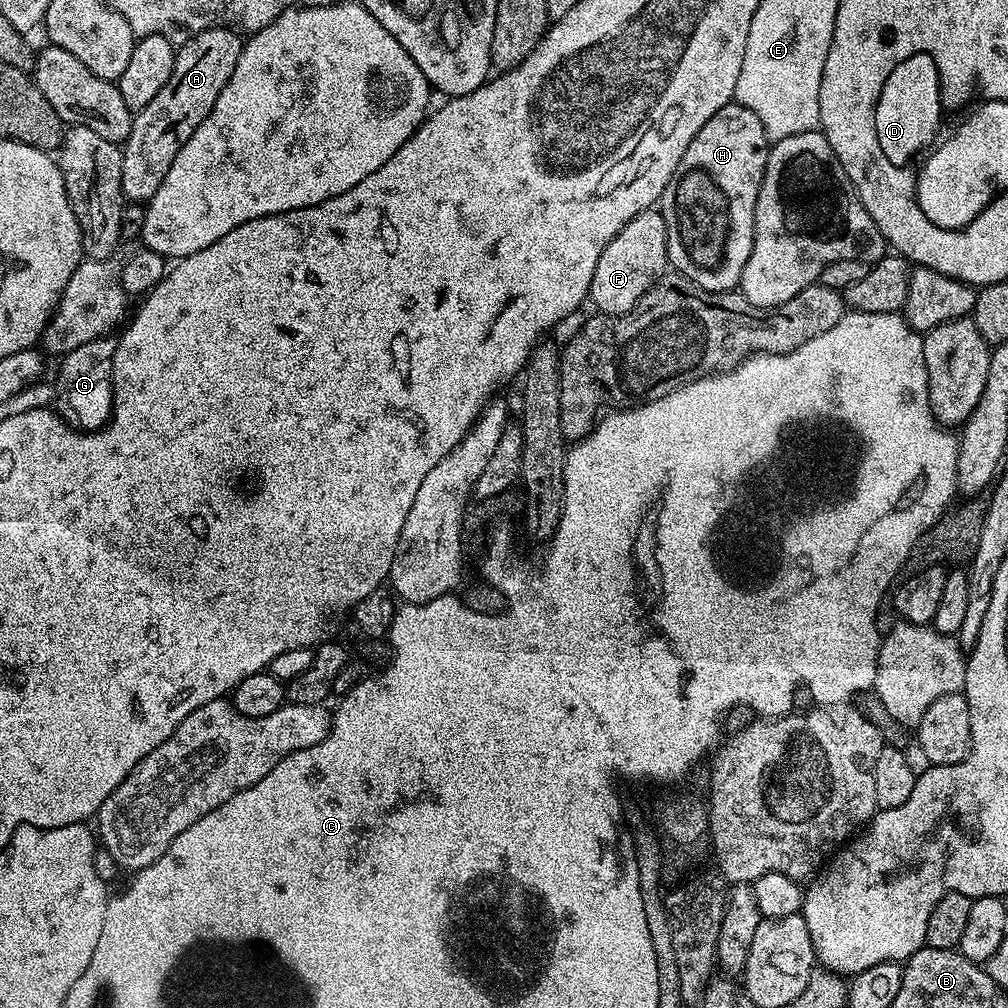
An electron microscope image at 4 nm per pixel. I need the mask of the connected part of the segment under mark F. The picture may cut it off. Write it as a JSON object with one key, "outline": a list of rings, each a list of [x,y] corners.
{"outline":[[[648,208],[642,214],[630,218],[622,230],[602,250],[598,266],[594,266],[594,278],[590,282],[588,300],[597,313],[621,316],[630,310],[669,271],[668,235],[664,215],[656,208]]]}

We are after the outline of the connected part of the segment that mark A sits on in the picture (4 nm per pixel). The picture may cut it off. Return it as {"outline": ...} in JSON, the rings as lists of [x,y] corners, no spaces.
{"outline":[[[227,26],[207,28],[186,43],[179,45],[174,70],[170,74],[166,86],[162,86],[162,90],[158,90],[158,94],[154,94],[154,98],[150,98],[150,102],[146,102],[146,106],[133,115],[132,129],[128,139],[122,145],[124,154],[122,158],[122,190],[129,201],[147,202],[152,199],[158,186],[162,186],[162,178],[166,178],[166,170],[170,170],[174,158],[178,158],[178,150],[182,150],[182,146],[186,146],[190,134],[194,134],[194,130],[198,130],[198,126],[202,126],[206,114],[210,114],[210,110],[214,110],[214,102],[218,102],[218,94],[222,94],[222,86],[226,86],[226,82],[230,82],[230,74],[234,74],[234,66],[243,49],[244,40],[241,33],[237,29]]]}

